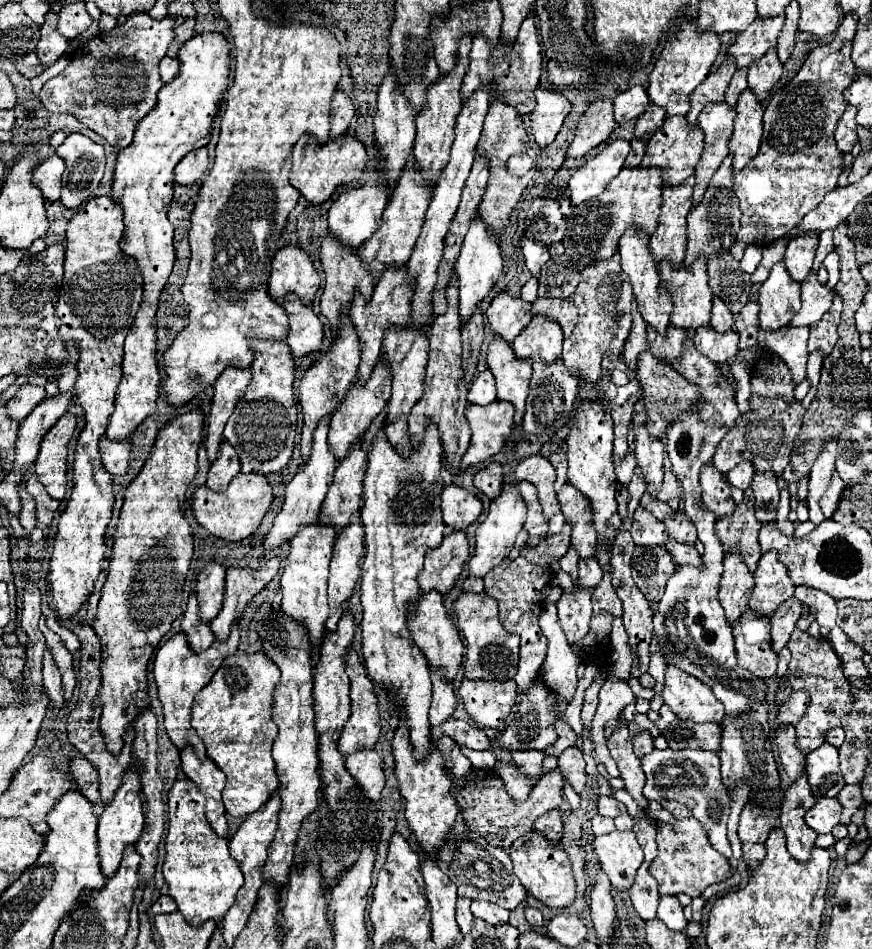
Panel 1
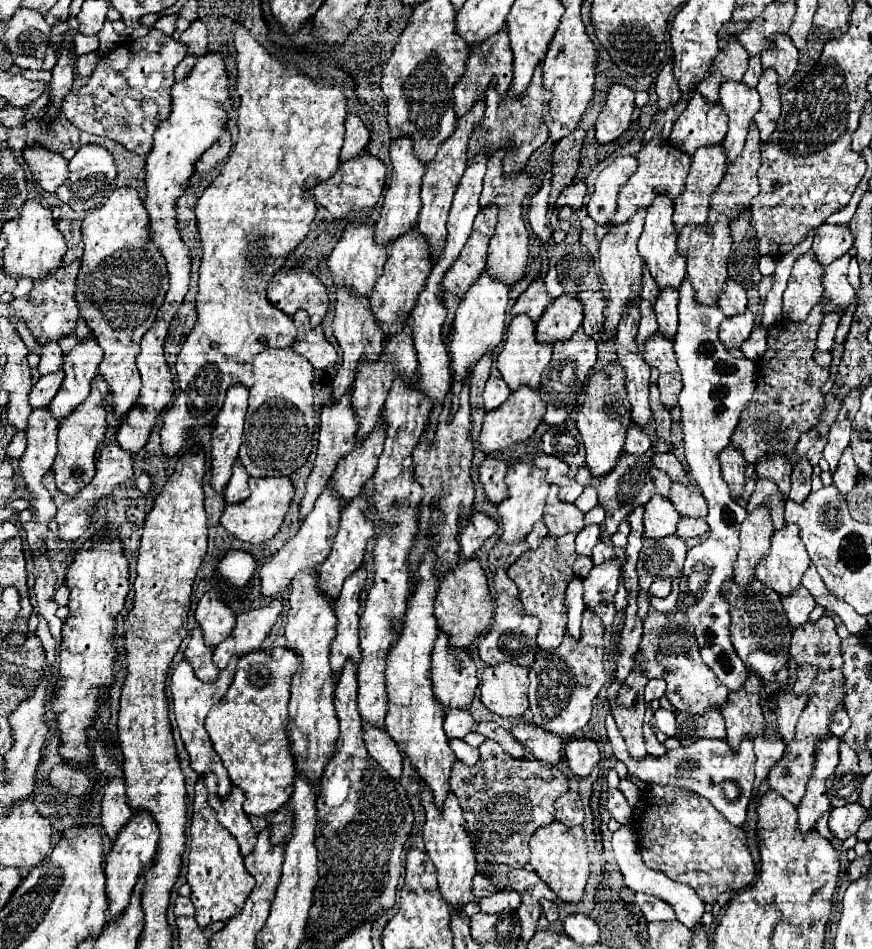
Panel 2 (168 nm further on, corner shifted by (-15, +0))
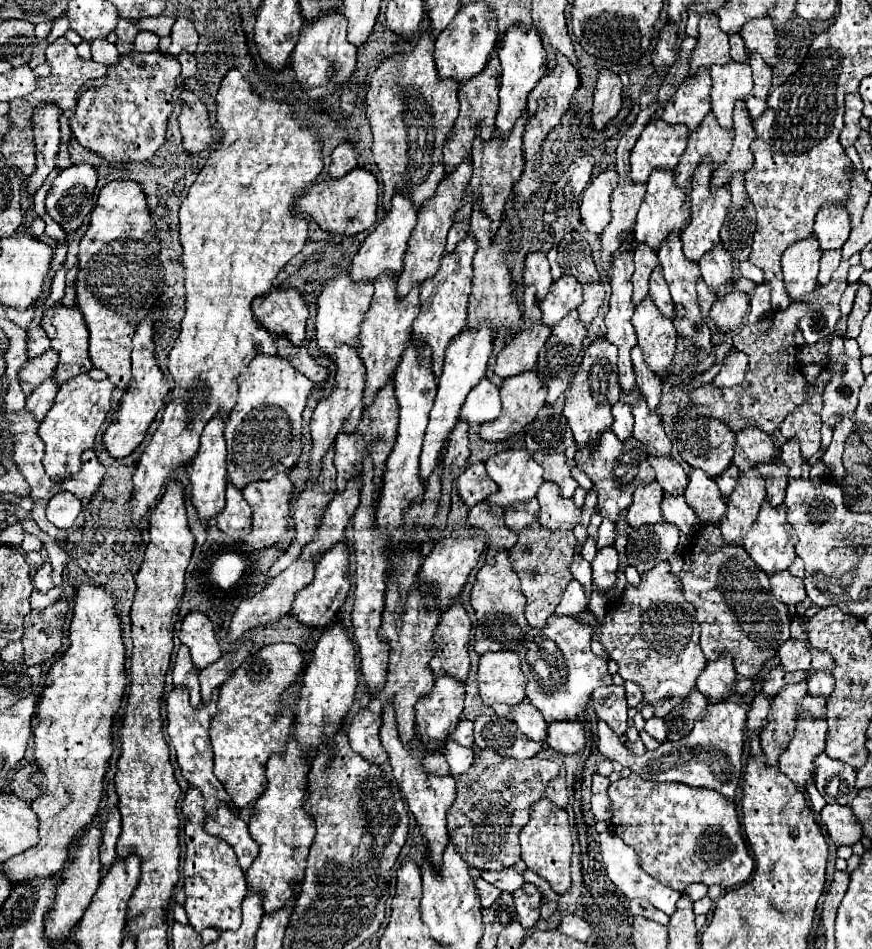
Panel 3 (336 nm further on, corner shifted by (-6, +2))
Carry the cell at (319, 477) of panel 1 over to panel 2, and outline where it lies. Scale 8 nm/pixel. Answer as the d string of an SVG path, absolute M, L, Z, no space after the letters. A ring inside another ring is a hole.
M329 483L319 499L315 501L309 515L301 521L297 535L293 535L273 557L267 565L263 565L259 579L261 579L261 593L263 595L281 595L285 589L289 589L291 579L299 569L319 569L327 553L331 551L331 537L335 537L335 529L339 525L339 509L341 509L341 497L337 489Z

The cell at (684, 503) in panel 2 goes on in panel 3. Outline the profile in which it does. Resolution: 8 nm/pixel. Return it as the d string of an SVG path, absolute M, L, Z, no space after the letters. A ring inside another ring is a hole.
M650 455L648 463L656 471L656 481L668 495L682 495L688 485L688 475L684 467L666 455Z

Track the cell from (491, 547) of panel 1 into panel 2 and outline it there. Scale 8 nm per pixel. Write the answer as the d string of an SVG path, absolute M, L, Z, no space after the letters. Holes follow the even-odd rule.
M533 463L511 465L507 471L507 477L505 477L505 483L509 487L509 497L497 505L497 511L501 515L501 527L503 527L499 541L509 545L509 543L523 541L531 533L533 525L543 517L543 507L545 507L549 483L543 477L543 469L537 469Z

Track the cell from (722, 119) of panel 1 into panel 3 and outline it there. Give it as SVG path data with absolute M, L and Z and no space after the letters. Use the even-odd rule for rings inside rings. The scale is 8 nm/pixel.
M728 61L726 65L712 65L712 111L722 127L732 129L732 109L736 99L746 99L752 87L752 69L748 63Z

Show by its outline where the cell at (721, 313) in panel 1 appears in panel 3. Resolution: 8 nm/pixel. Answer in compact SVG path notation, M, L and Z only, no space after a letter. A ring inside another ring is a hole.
M718 243L714 249L710 249L702 259L700 259L700 273L706 281L706 285L714 291L726 283L730 283L732 277L732 257L726 251L722 243Z

